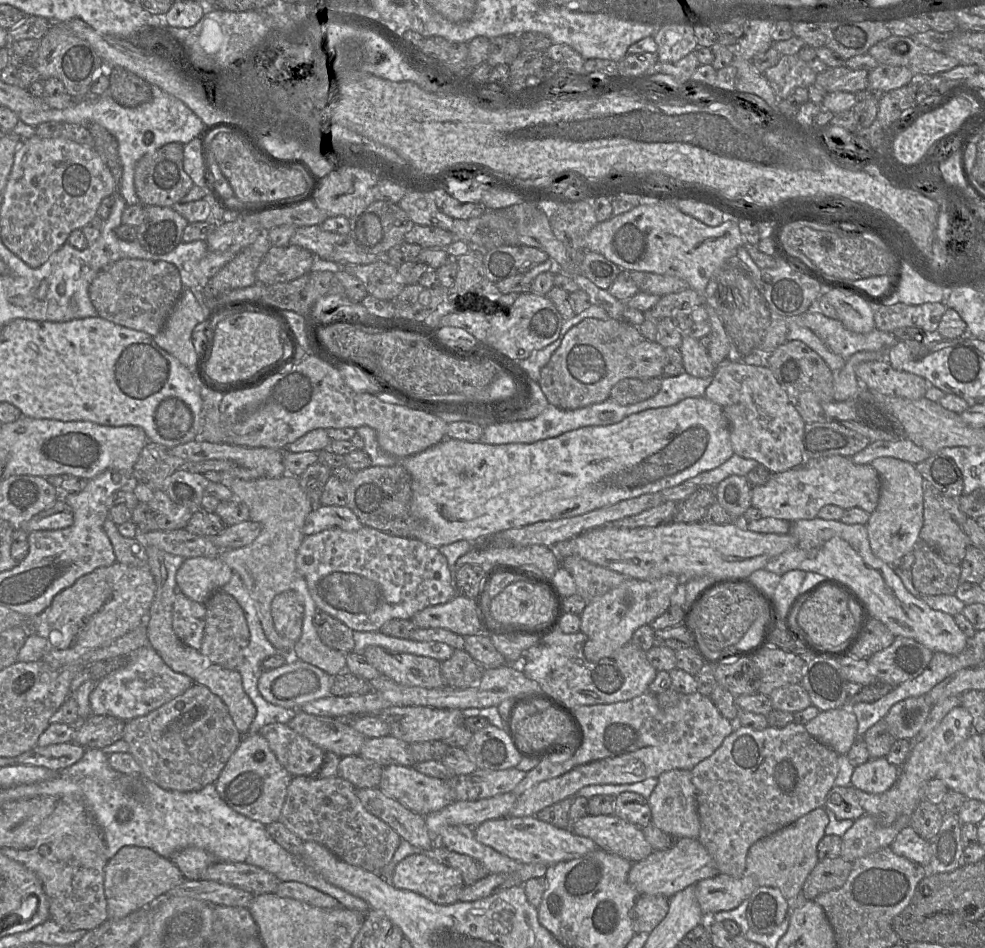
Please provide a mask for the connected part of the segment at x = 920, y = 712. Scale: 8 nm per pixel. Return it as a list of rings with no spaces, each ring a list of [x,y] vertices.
[[[925,696],[911,697],[895,703],[883,719],[896,740],[913,740],[925,724],[931,709]]]

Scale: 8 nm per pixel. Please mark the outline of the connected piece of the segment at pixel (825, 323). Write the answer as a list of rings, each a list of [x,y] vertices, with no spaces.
[[[810,310],[802,315],[785,317],[788,326],[787,341],[799,340],[816,352],[832,372],[842,369],[846,361],[855,353],[862,351],[886,351],[896,344],[893,332],[884,332],[874,328],[866,334],[859,334],[846,329],[838,319],[831,319],[819,310]]]

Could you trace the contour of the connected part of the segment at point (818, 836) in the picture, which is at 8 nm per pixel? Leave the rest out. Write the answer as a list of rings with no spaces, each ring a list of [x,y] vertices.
[[[816,808],[777,832],[756,841],[746,856],[745,874],[752,876],[758,886],[778,888],[787,900],[802,894],[802,887],[819,862],[817,846],[825,835],[829,818],[824,808]]]

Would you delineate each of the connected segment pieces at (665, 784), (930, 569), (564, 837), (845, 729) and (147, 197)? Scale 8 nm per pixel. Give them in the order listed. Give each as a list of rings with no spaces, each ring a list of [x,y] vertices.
[[[672,769],[663,772],[657,785],[648,798],[651,809],[651,822],[661,831],[675,839],[698,839],[700,821],[698,815],[696,788],[691,780],[691,771],[686,769]]]
[[[919,541],[914,548],[911,572],[913,585],[921,596],[955,594],[960,584],[961,565],[947,563],[926,543]]]
[[[536,816],[513,817],[485,821],[473,828],[478,842],[497,852],[525,864],[550,866],[559,862],[580,858],[598,848],[594,841],[573,833],[569,828],[557,828]]]
[[[847,707],[820,711],[806,723],[807,732],[839,755],[847,755],[858,738],[856,715]]]
[[[167,143],[138,160],[134,170],[134,187],[142,205],[171,207],[194,186],[183,168],[183,147],[184,145],[180,143]]]

